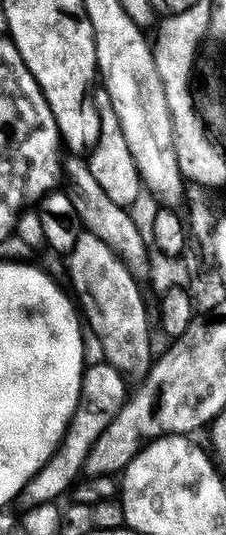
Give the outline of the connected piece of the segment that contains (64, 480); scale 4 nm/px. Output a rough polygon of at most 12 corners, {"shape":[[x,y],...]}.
{"shape":[[98,361],[65,439],[26,485],[26,508],[57,503],[131,395]]}

